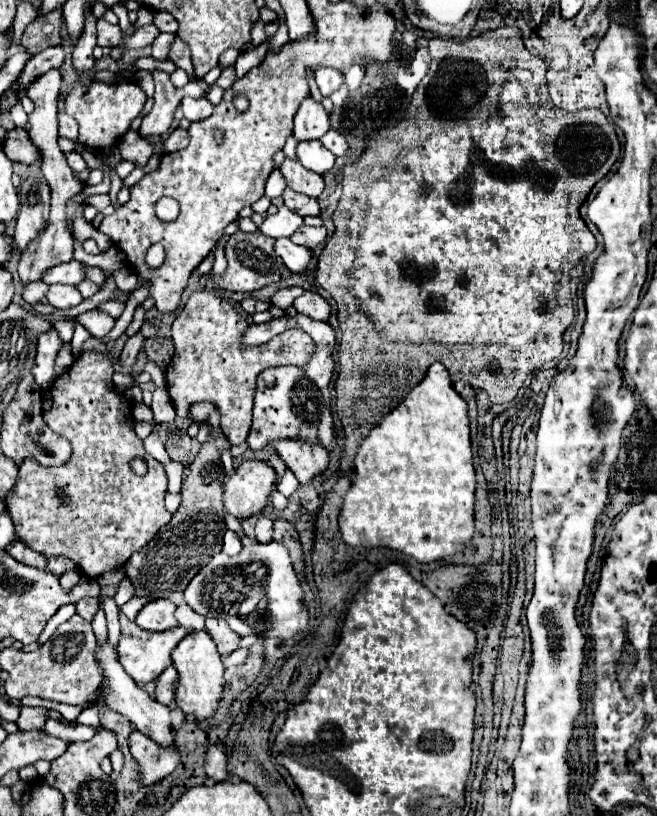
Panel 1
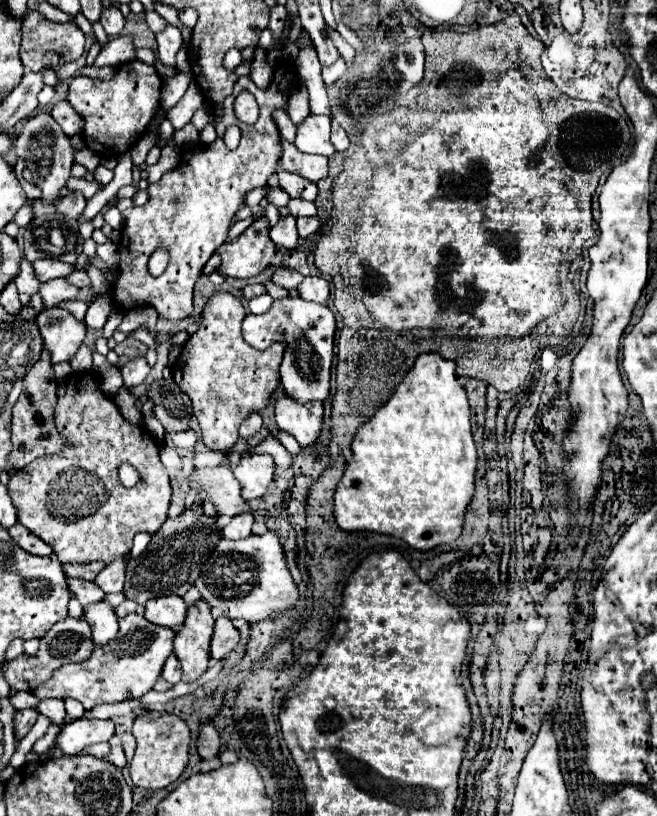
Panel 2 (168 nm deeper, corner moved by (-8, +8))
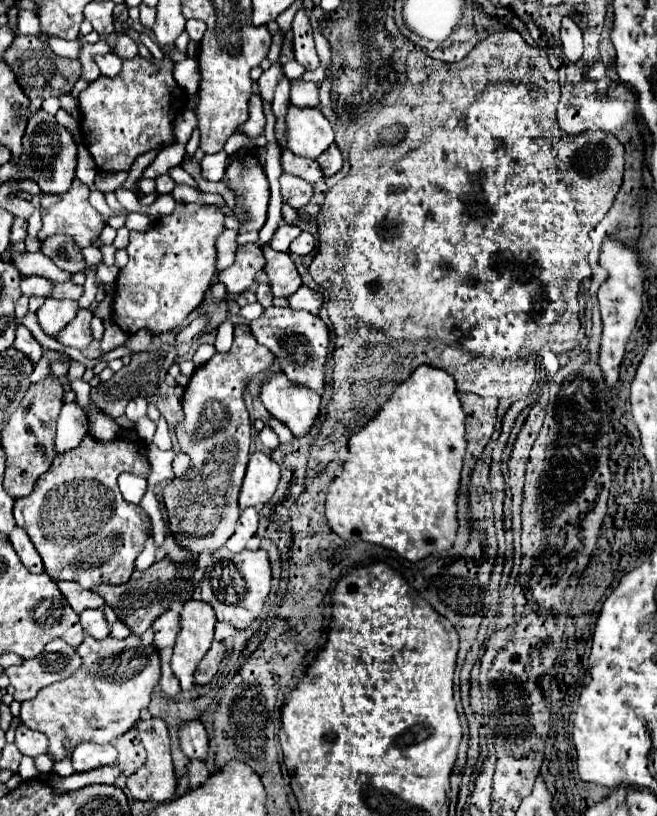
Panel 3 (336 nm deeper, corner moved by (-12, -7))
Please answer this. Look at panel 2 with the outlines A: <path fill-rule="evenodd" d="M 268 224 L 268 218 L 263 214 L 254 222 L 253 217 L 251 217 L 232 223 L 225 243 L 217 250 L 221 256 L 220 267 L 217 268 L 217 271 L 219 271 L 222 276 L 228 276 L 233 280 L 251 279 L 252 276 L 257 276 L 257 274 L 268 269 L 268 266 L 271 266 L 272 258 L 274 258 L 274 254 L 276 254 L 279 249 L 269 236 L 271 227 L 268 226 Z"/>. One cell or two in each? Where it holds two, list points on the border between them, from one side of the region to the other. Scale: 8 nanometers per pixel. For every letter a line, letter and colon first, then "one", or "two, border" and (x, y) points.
A: two, border (253, 222), (233, 240), (225, 243)

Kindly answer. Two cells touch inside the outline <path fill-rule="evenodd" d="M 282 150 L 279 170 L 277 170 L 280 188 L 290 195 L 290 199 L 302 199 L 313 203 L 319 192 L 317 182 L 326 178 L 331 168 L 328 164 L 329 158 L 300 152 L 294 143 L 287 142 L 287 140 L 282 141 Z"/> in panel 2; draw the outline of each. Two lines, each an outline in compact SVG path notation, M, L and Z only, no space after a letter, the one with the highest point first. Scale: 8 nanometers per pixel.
M287 140L282 141L282 150L279 169L293 172L313 183L323 180L328 175L331 168L328 164L329 158L300 152L294 143Z
M284 169L277 170L277 174L280 188L290 195L290 199L302 199L313 203L318 197L317 183Z

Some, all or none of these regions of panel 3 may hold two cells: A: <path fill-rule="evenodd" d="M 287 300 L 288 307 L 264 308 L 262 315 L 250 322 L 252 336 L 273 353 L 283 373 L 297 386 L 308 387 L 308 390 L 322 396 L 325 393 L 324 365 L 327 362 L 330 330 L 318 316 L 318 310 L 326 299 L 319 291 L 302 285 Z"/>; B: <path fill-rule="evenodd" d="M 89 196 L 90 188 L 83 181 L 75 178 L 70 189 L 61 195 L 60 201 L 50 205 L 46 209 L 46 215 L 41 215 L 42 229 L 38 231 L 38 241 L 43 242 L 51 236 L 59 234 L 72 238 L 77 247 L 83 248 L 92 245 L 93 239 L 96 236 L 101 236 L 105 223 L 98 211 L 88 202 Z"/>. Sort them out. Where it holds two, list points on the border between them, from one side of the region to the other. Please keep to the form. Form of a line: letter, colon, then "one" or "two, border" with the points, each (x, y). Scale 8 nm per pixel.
A: two, border (288, 307), (308, 310), (317, 314)
B: one

